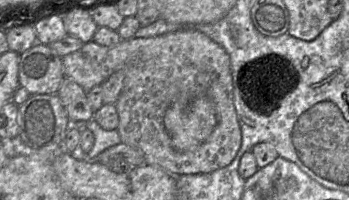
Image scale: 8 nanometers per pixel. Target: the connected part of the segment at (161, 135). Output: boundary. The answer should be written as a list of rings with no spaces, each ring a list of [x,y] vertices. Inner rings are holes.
[[[182,27],[156,37],[131,38],[119,44],[106,47],[93,40],[79,50],[62,57],[64,75],[79,84],[86,92],[101,85],[110,75],[123,70],[125,78],[122,92],[115,104],[118,115],[118,132],[122,143],[139,148],[145,157],[145,164],[162,168],[174,176],[211,173],[228,166],[235,158],[241,145],[241,129],[234,106],[233,78],[230,57],[223,47],[194,27]],[[207,97],[215,106],[217,125],[201,145],[188,151],[177,151],[164,126],[164,115],[176,101],[191,102]]]

